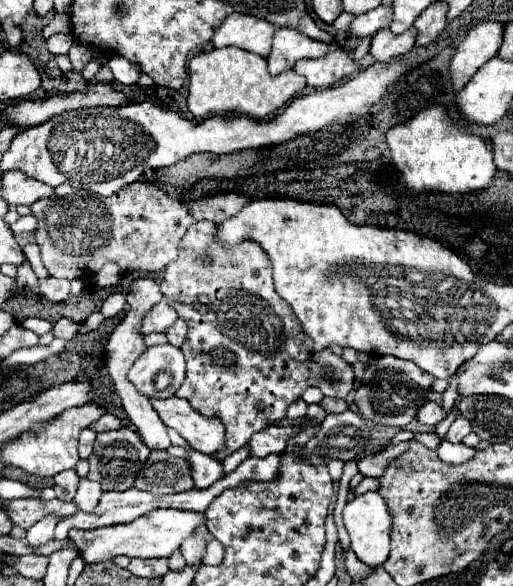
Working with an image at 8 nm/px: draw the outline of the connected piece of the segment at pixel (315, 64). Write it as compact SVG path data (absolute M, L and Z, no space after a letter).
M331 49L319 59L301 59L293 67L295 73L307 79L309 87L327 89L341 83L345 77L351 77L359 71L359 65L349 57L345 49Z

